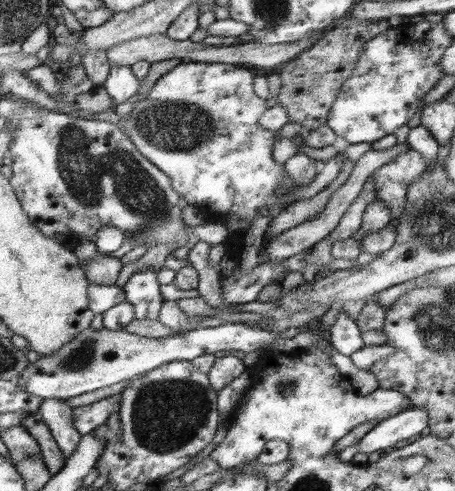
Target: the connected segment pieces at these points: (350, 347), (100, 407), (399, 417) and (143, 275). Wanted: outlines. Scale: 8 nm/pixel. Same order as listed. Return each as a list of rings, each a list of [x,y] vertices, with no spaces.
[[[341,309],[336,323],[330,327],[329,344],[331,344],[331,348],[335,348],[337,352],[346,356],[358,352],[365,345],[359,326],[354,319],[350,319],[346,315],[343,309]]]
[[[112,397],[103,398],[86,406],[74,407],[74,427],[81,435],[91,434],[98,426],[107,424],[113,410],[118,410],[119,403]]]
[[[410,405],[392,418],[379,422],[358,442],[357,452],[389,451],[427,433],[428,411]]]
[[[144,267],[130,276],[122,291],[125,300],[132,304],[134,319],[156,320],[159,317],[159,310],[165,301],[160,286],[154,267]]]

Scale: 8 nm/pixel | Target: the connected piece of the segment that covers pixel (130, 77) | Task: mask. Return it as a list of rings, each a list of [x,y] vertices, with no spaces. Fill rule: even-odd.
[[[112,66],[108,73],[104,88],[113,98],[114,109],[116,105],[126,102],[128,98],[132,98],[140,88],[140,80],[133,73],[130,66]]]

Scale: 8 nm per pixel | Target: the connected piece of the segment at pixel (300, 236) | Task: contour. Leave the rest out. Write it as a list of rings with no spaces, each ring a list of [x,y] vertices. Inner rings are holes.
[[[404,140],[404,144],[397,144],[389,150],[371,149],[369,152],[366,152],[360,160],[354,164],[354,170],[352,170],[352,174],[350,174],[350,178],[346,180],[346,183],[340,186],[340,188],[332,194],[332,197],[328,200],[328,203],[322,212],[320,212],[312,220],[290,228],[290,230],[284,231],[279,237],[272,239],[263,248],[263,252],[265,252],[269,258],[285,260],[290,258],[290,256],[296,256],[296,254],[304,252],[306,248],[313,247],[317,242],[326,238],[326,236],[328,236],[332,230],[338,226],[338,222],[342,220],[344,212],[348,210],[348,208],[352,205],[352,202],[354,202],[354,200],[356,200],[356,198],[360,195],[360,192],[363,190],[363,185],[371,176],[373,169],[381,168],[384,164],[388,164],[388,162],[394,160],[396,156],[409,152],[410,150],[410,146]]]

